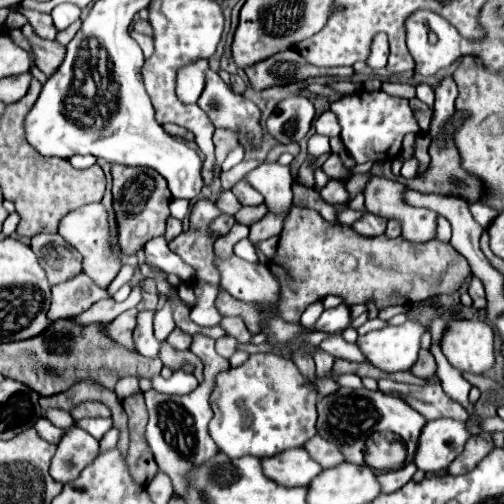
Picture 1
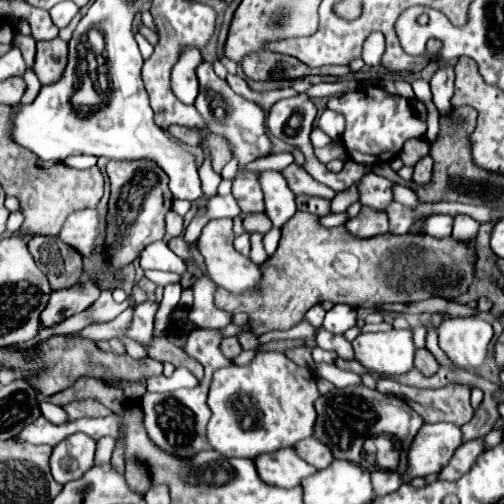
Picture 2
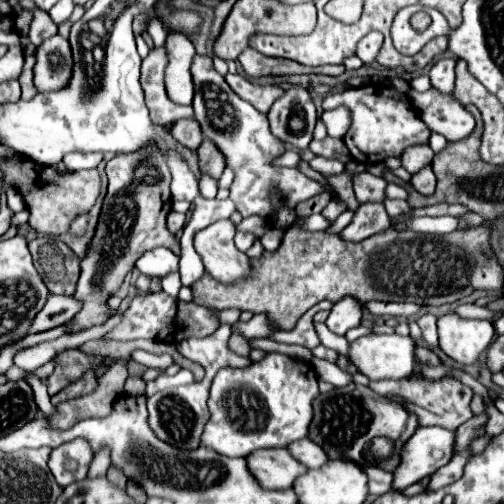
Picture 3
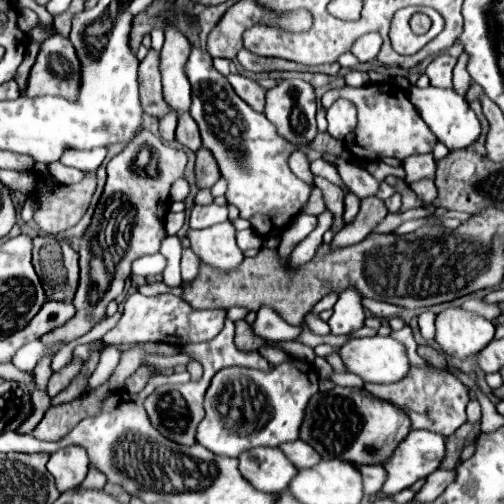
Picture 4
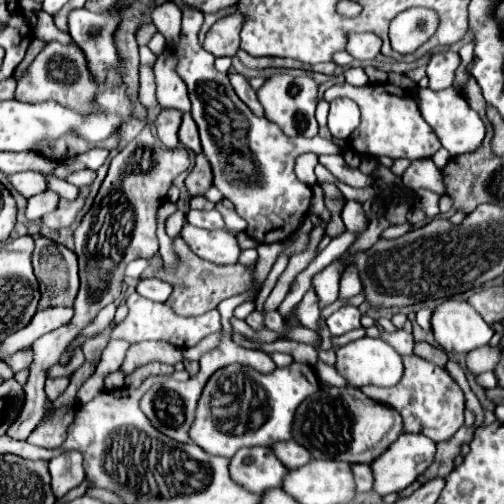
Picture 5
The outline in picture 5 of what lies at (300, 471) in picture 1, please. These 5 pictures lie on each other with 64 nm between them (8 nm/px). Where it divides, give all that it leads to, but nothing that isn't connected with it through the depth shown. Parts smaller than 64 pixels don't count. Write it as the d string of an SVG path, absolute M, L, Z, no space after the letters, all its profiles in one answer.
M240 448L232 458L232 478L250 492L282 488L290 470L276 458L272 448Z

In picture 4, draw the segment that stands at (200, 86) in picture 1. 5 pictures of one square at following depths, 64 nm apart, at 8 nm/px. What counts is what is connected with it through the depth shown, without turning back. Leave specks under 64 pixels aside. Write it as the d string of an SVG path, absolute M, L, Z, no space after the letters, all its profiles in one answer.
M172 24L164 28L166 42L160 52L160 72L164 86L164 100L176 108L176 112L188 112L190 108L190 82L184 72L190 54L188 38Z

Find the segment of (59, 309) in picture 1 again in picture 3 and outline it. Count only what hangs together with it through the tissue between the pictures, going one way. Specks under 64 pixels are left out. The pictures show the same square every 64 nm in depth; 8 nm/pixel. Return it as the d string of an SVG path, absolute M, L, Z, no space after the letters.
M52 294L48 298L46 306L38 312L38 316L32 324L32 332L28 332L28 334L44 332L44 330L60 326L60 324L72 320L80 312L80 308L82 308L82 304L74 296L54 296Z

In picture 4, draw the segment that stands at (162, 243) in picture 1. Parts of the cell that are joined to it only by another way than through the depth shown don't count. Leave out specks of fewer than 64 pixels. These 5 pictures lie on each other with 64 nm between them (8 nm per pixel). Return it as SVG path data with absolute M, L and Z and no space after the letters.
M156 252L156 254L148 254L148 256L138 258L132 264L132 274L136 274L136 276L156 276L156 274L162 274L164 268L166 268L166 258L164 258L162 252Z

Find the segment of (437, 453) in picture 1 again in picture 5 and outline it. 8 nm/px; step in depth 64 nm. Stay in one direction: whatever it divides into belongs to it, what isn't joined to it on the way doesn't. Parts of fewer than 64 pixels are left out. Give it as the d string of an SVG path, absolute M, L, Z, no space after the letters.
M402 434L380 458L372 462L376 472L376 488L380 496L408 488L420 474L424 474L436 456L436 442L418 434Z

